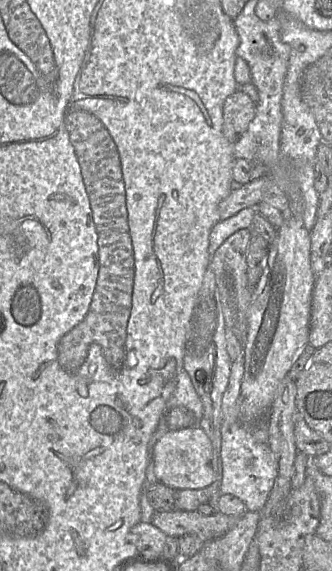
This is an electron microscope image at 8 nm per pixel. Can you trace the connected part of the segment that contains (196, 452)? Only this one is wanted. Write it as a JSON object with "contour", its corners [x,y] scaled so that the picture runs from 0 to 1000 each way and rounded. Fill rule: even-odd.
{"contour":[[[596,744],[509,753],[473,771],[455,795],[473,842],[512,855],[608,856],[648,841],[657,800],[642,797],[636,772]]]}

